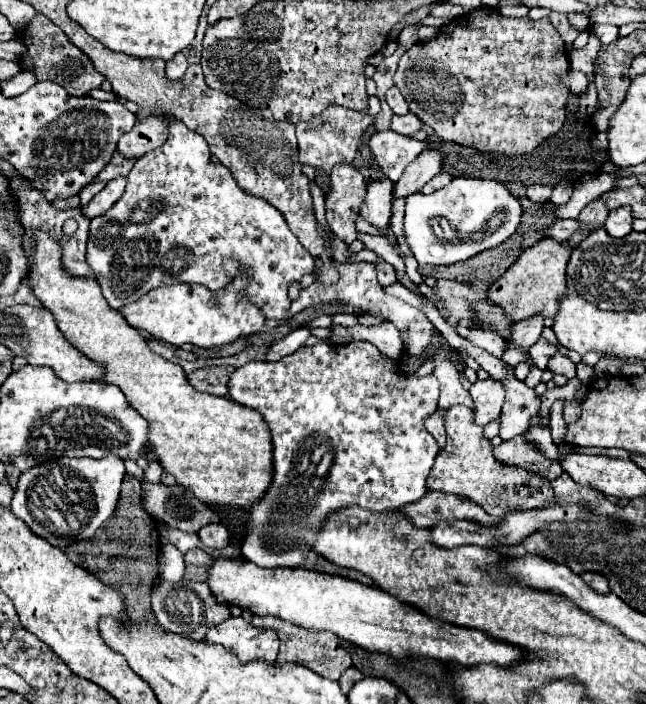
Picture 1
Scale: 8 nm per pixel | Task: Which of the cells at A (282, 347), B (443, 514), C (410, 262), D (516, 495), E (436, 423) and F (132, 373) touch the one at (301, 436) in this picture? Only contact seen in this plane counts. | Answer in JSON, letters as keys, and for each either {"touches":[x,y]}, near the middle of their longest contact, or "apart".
{"A":{"touches":[285,355]},"B":{"touches":[412,502]},"C":"apart","D":{"touches":[430,470]},"E":{"touches":[429,431]},"F":{"touches":[271,440]}}

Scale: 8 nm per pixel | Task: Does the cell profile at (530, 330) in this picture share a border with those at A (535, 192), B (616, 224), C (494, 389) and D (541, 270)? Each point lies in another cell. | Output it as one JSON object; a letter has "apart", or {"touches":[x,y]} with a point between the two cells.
{"A":"apart","B":"apart","C":"apart","D":{"touches":[530,317]}}

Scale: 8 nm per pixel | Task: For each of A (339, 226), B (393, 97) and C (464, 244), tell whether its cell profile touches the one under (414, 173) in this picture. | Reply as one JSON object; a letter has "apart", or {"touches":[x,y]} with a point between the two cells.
{"A":"apart","B":"apart","C":{"touches":[412,193]}}

